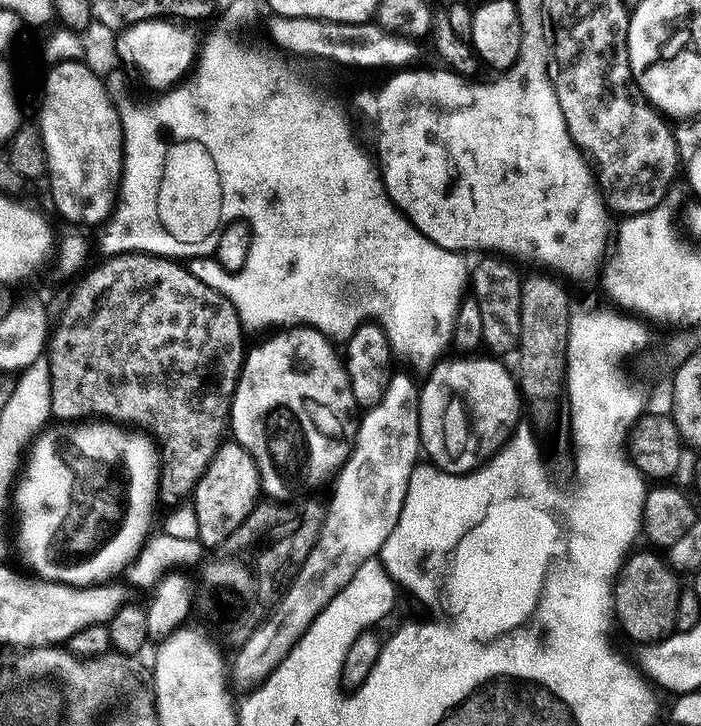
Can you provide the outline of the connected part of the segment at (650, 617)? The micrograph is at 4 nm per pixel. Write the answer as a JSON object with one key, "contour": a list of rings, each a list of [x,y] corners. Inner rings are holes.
{"contour":[[[640,552],[636,557],[629,559],[623,565],[622,575],[614,584],[614,616],[624,627],[626,635],[636,644],[654,644],[662,641],[677,631],[678,625],[676,619],[679,614],[680,594],[682,585],[681,577],[670,567],[667,559],[659,560],[652,552]]]}

